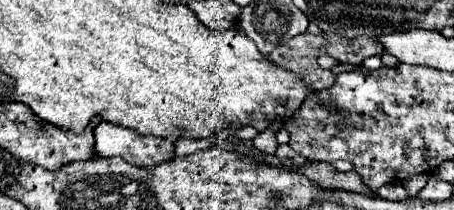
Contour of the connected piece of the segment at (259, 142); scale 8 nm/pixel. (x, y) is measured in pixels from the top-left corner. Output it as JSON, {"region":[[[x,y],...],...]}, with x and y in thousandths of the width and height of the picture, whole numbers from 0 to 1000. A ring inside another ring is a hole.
{"region":[[[612,571],[599,610],[590,610],[590,619],[581,619],[581,629],[573,629],[559,667],[555,667],[555,686],[559,686],[559,705],[568,705],[573,724],[581,724],[581,733],[604,733],[608,724],[608,705],[612,705],[612,676],[608,676],[608,629],[621,610],[621,571]]]}

